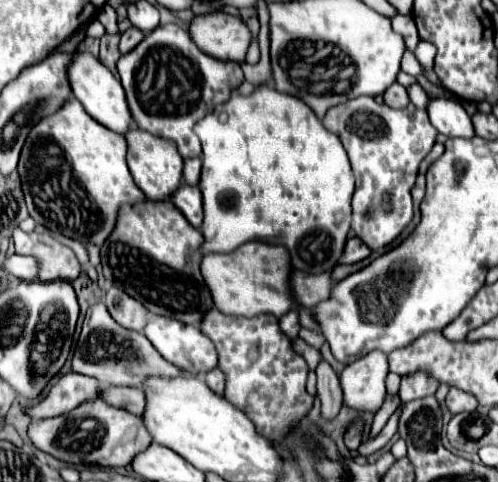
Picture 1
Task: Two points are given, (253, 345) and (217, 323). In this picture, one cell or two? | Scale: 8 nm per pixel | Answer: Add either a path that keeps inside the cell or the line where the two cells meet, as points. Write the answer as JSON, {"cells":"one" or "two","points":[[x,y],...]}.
{"cells":"one","points":[[238,333]]}

